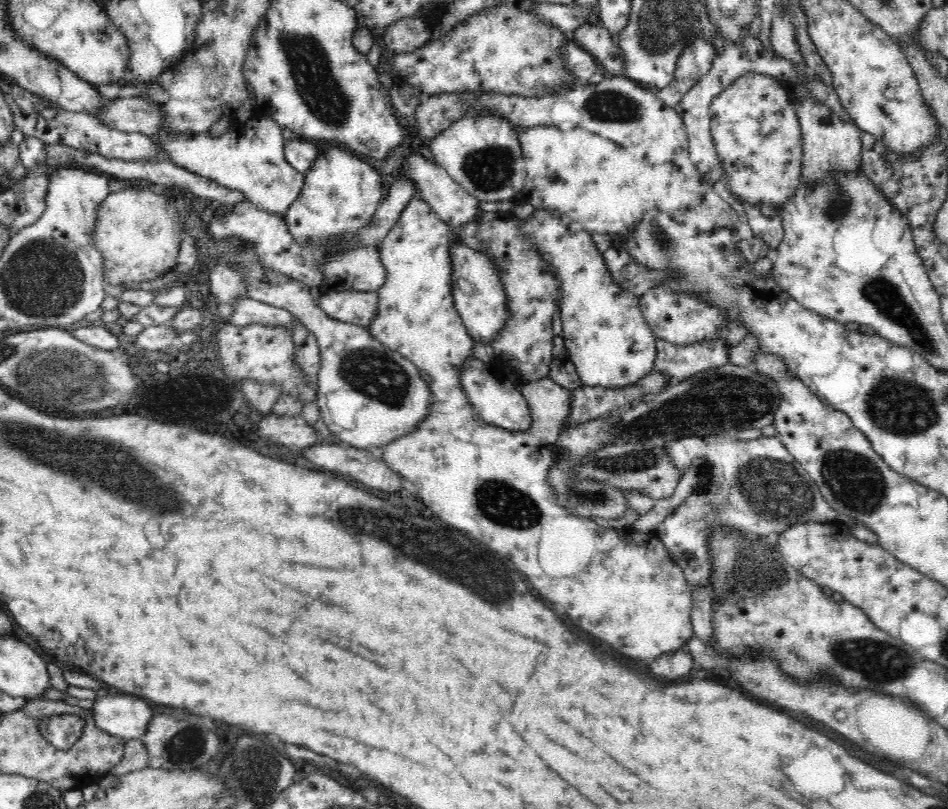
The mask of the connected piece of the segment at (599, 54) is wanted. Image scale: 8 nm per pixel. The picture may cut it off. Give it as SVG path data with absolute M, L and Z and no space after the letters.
M595 18L574 31L574 42L601 62L605 69L621 73L620 53L608 29Z

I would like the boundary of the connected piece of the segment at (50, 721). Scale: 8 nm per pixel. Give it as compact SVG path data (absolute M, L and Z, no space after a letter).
M72 714L48 716L38 724L42 736L62 750L68 750L81 737L84 727L85 719Z

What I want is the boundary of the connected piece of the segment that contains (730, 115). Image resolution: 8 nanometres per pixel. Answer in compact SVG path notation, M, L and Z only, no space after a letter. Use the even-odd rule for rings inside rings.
M750 71L719 92L709 106L711 135L723 170L721 181L734 197L739 196L750 206L779 208L801 188L802 131L792 102L793 99L778 79Z

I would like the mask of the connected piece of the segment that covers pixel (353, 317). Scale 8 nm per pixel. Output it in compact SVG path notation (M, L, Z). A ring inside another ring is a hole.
M322 290L317 300L319 307L330 317L340 322L362 324L366 327L375 319L378 306L376 291Z

